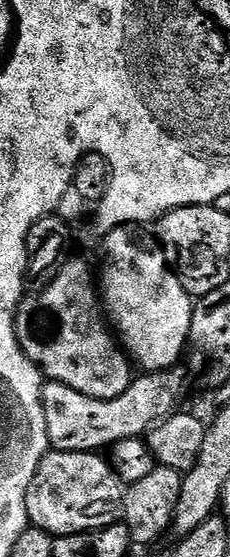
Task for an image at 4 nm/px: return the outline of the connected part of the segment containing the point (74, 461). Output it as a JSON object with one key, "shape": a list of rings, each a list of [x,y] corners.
{"shape":[[[46,452],[39,457],[36,474],[32,476],[32,484],[28,484],[28,492],[26,493],[26,520],[27,523],[36,528],[40,528],[44,532],[55,536],[72,536],[73,534],[83,534],[84,532],[92,532],[93,530],[103,530],[106,526],[113,526],[122,518],[122,499],[124,497],[124,483],[118,479],[117,472],[110,465],[109,461],[101,453],[85,454],[84,452]]]}

